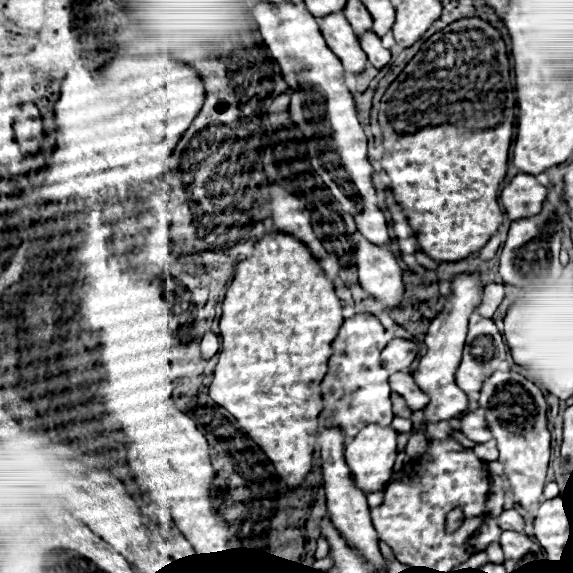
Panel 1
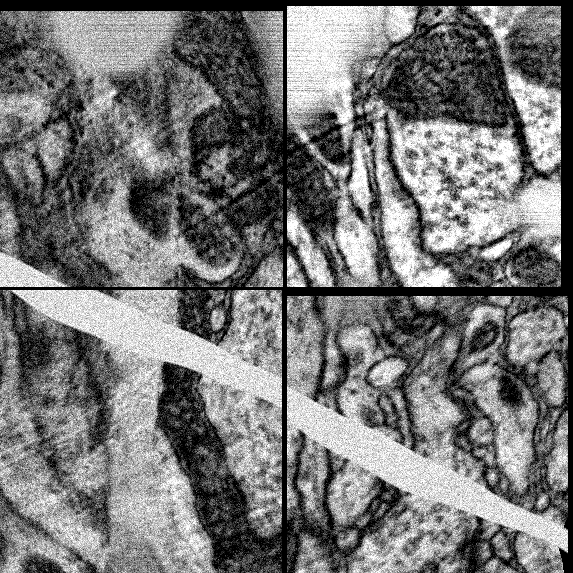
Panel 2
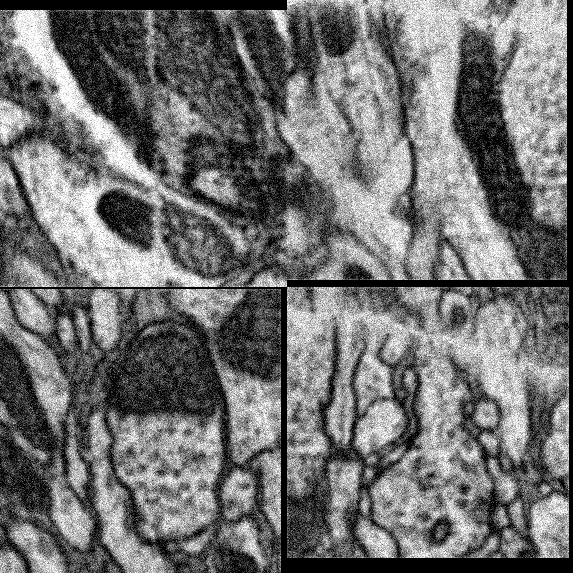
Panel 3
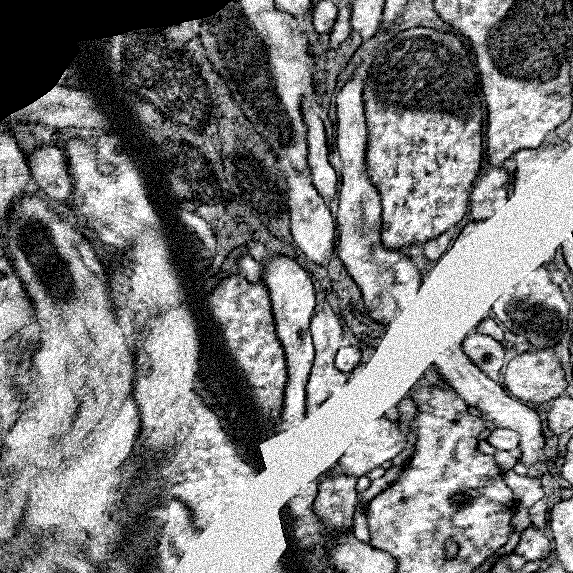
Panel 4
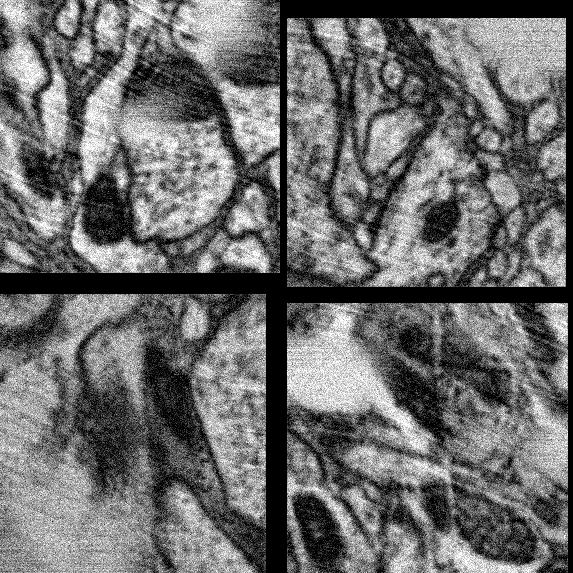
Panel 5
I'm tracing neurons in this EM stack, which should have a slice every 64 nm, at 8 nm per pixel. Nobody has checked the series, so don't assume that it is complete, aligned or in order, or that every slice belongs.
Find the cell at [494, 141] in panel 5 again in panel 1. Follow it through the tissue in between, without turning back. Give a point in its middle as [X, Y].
[475, 428]

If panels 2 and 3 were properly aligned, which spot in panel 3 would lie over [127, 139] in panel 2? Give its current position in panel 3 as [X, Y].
[100, 145]

